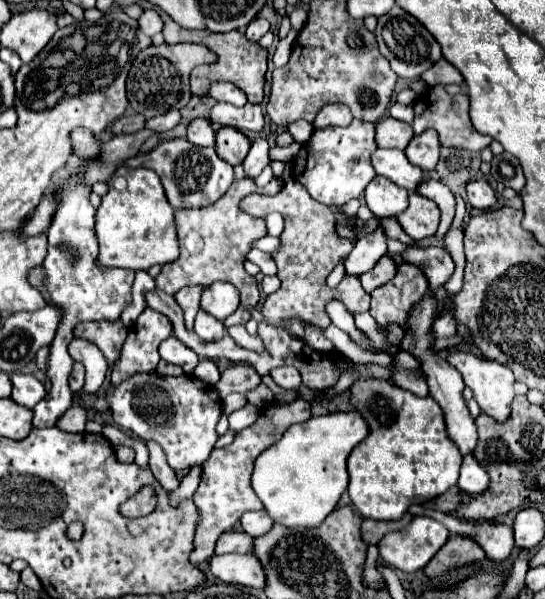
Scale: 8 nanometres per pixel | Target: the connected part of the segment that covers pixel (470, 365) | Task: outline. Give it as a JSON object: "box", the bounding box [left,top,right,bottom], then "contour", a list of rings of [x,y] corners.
{"box":[448,353,516,423],"contour":[[[452,353],[448,357],[448,361],[450,361],[452,367],[456,367],[460,371],[460,375],[464,379],[464,385],[472,389],[476,403],[480,405],[480,409],[486,415],[494,417],[500,423],[504,419],[508,419],[510,405],[512,405],[512,399],[514,399],[516,393],[514,393],[514,375],[506,365],[500,365],[500,363],[490,361],[490,359],[478,359],[472,353]]]}

